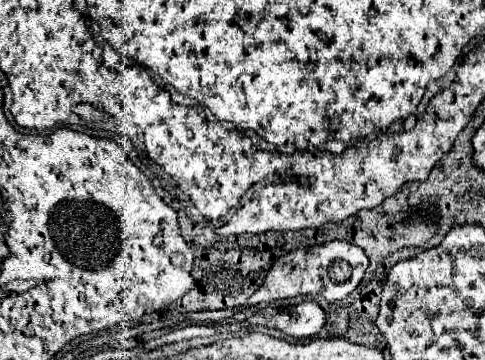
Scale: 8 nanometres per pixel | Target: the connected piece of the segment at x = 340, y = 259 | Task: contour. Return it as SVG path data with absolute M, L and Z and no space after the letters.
M332 240L312 248L298 248L280 256L268 270L264 284L250 296L247 306L268 304L272 300L284 300L294 296L324 298L328 302L344 300L362 282L368 268L368 258L362 248L344 240Z

